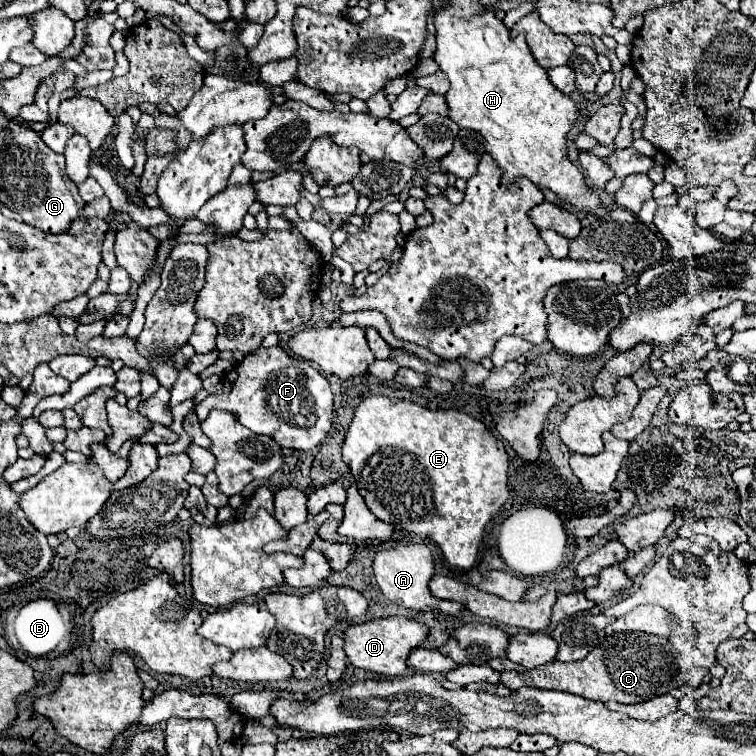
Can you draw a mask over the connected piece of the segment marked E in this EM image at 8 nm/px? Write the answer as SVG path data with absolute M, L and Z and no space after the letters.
M368 397L356 407L342 445L342 459L350 467L368 509L378 519L432 539L442 549L446 561L460 569L474 565L486 523L508 499L508 453L504 443L482 421L464 411L430 411L404 399Z

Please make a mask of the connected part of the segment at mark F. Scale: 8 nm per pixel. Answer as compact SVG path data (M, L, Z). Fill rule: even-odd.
M260 347L236 363L222 377L222 391L208 395L196 405L198 419L204 421L212 409L228 411L250 431L272 437L280 447L300 451L314 449L328 435L334 415L326 377L308 361L286 353L282 347Z

